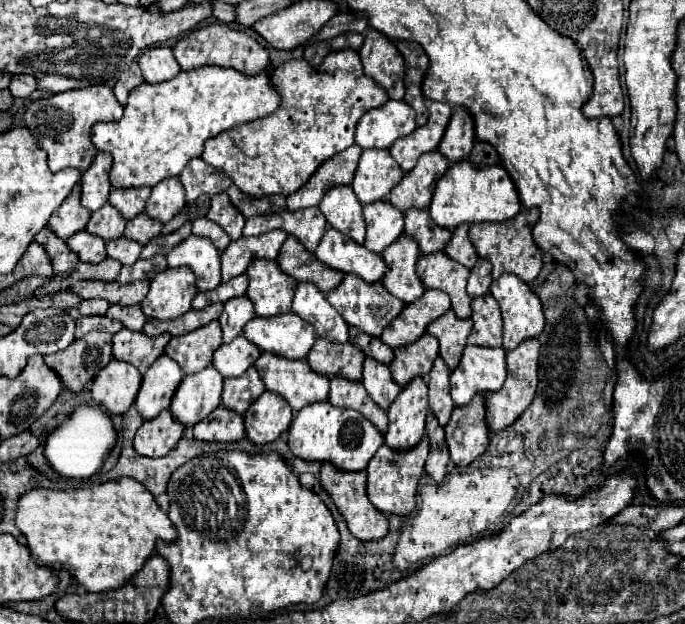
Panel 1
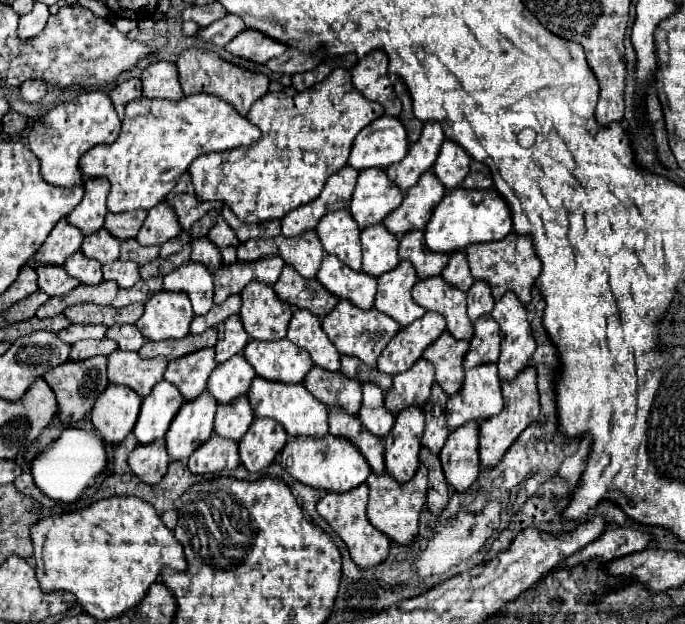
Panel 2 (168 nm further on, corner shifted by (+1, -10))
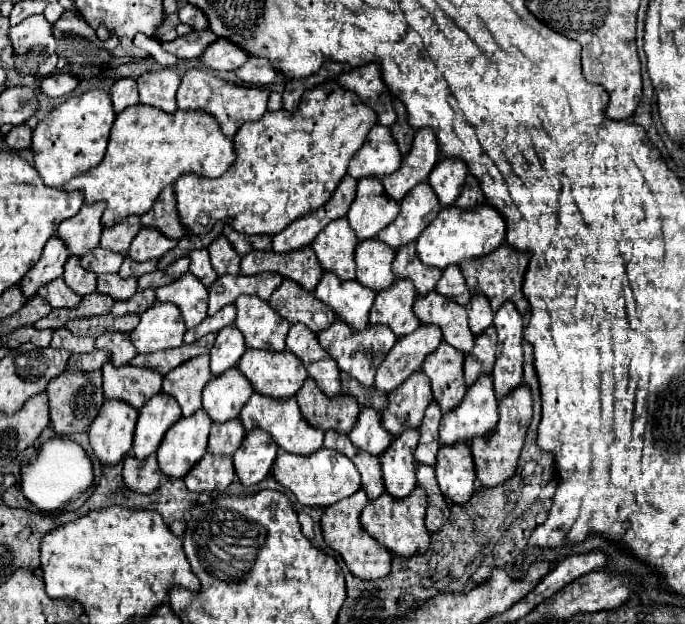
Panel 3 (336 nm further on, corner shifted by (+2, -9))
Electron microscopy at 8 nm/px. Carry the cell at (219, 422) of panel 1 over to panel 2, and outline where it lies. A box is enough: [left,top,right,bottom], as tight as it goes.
[188,434,238,476]

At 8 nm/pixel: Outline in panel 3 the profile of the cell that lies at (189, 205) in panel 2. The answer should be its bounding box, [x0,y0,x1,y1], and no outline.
[141,185,187,239]

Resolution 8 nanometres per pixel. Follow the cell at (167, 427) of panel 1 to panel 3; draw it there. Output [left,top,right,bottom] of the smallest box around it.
[123,453,161,493]

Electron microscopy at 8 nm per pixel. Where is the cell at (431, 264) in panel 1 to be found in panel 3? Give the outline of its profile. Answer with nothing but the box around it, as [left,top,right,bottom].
[413,291,475,353]

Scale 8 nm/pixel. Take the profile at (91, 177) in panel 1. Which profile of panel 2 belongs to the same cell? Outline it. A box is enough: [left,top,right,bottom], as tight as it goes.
[66,178,110,236]

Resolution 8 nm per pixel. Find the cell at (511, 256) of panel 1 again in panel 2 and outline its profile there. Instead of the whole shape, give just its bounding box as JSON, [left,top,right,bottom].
[466,232,540,304]

